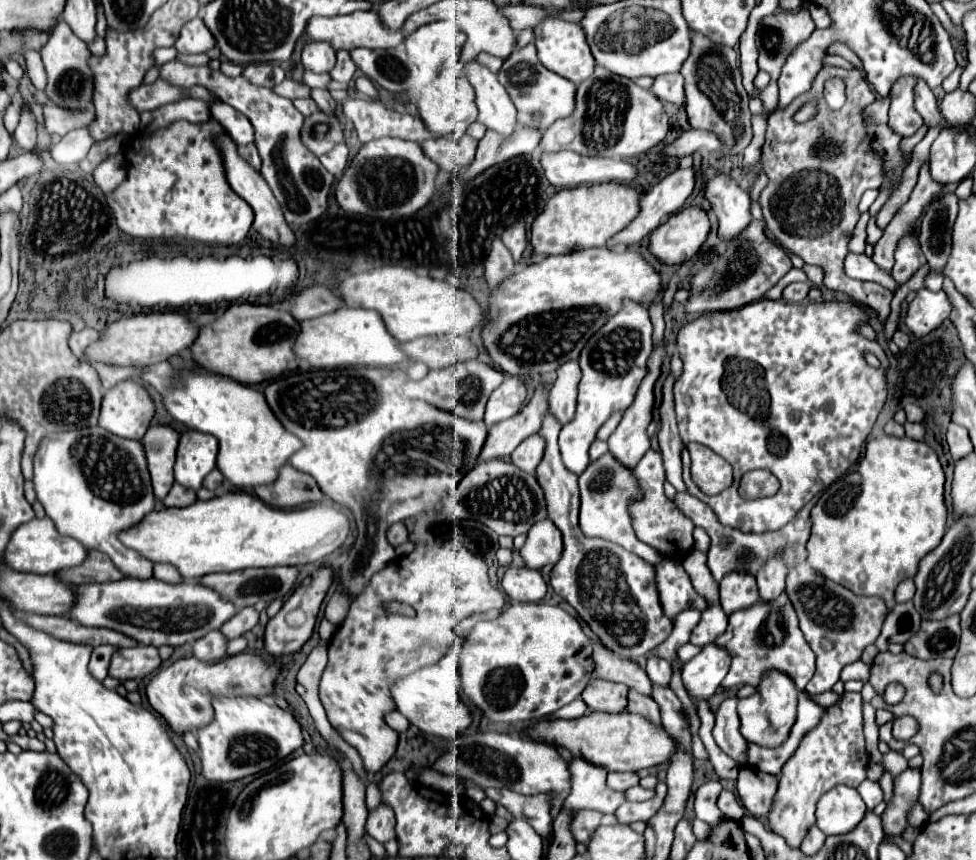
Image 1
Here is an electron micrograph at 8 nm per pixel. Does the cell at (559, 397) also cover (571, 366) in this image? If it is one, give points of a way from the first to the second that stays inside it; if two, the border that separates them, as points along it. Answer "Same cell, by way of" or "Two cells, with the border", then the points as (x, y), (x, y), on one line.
Same cell, by way of (566, 382)

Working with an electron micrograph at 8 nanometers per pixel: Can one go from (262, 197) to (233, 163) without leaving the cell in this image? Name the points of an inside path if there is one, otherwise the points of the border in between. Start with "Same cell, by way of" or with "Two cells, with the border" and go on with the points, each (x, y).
Same cell, by way of (261, 197)

